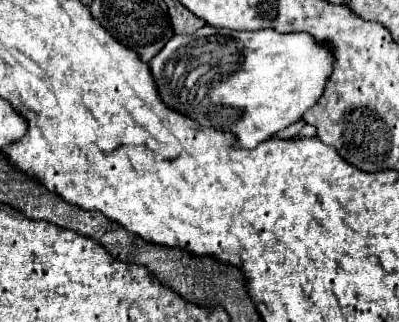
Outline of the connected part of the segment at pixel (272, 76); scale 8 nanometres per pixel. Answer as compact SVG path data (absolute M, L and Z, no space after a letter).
M204 26L192 36L174 36L150 60L160 98L176 112L194 118L202 126L232 132L240 148L256 148L276 132L298 122L304 112L316 104L332 74L334 50L330 42L316 42L308 32L280 34L276 30L236 32L226 28Z

